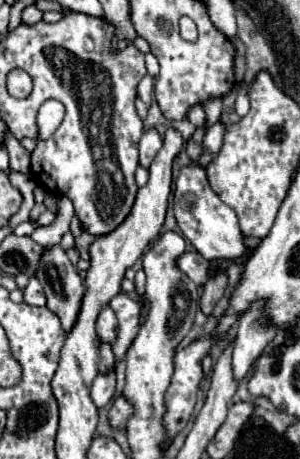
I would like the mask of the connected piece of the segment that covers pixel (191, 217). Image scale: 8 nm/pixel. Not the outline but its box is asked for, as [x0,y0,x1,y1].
[173,164,247,258]

